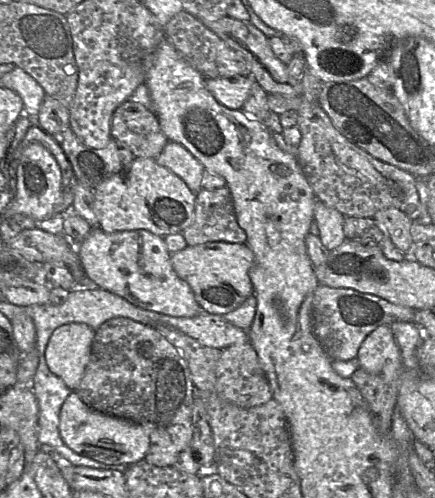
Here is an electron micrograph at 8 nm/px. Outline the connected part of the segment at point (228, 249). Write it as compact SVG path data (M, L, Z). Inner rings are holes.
M219 241L187 245L183 250L171 253L170 256L174 271L188 283L202 310L215 315L233 311L254 294L249 277L254 259L254 254L246 243Z

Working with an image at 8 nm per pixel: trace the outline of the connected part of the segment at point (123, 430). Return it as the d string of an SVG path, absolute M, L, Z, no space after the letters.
M74 391L61 407L59 432L63 442L74 452L107 465L140 462L150 444L149 434L141 425L91 409Z

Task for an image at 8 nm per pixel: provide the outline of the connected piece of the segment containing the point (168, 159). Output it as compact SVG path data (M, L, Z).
M168 142L156 161L180 177L192 192L197 193L201 189L204 167L181 144Z

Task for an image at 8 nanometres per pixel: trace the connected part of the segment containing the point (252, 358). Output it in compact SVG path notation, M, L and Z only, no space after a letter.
M250 342L221 349L216 366L216 390L223 399L242 408L259 406L272 398L267 377Z

